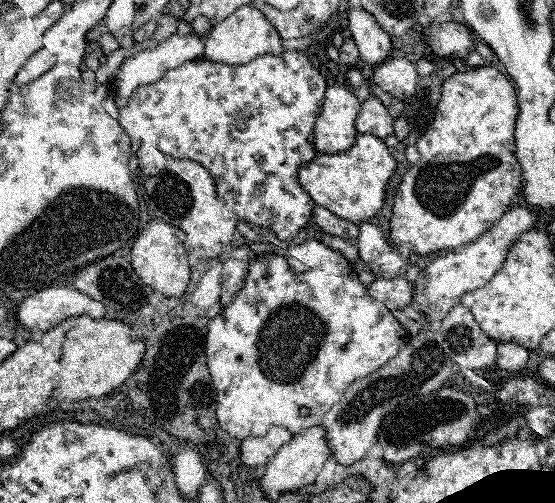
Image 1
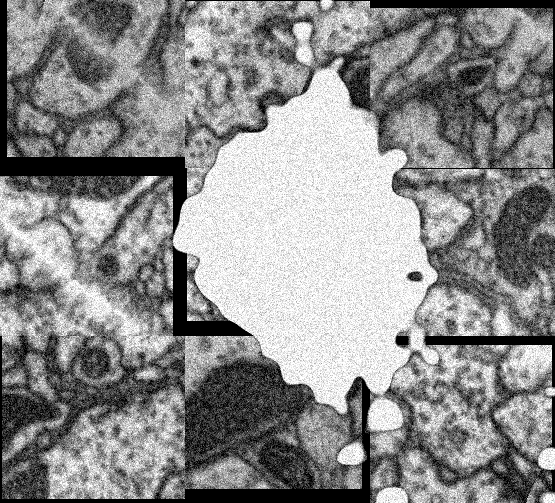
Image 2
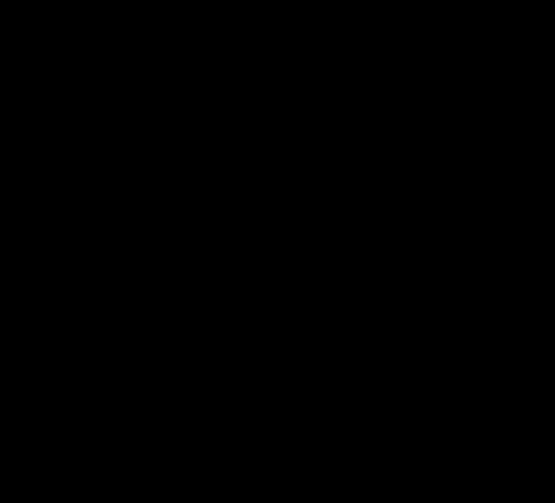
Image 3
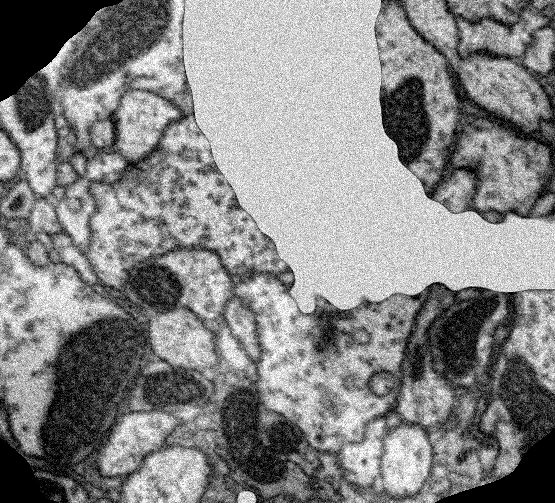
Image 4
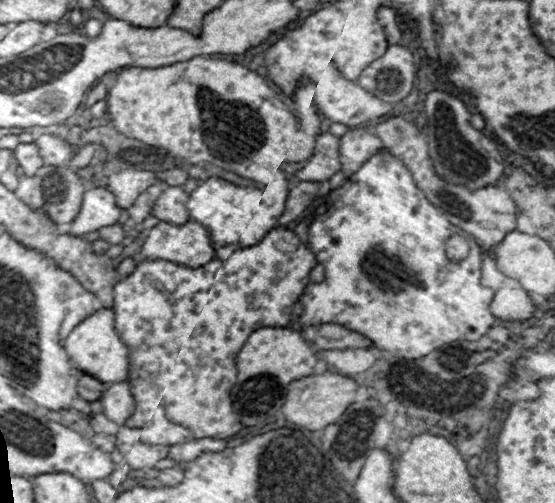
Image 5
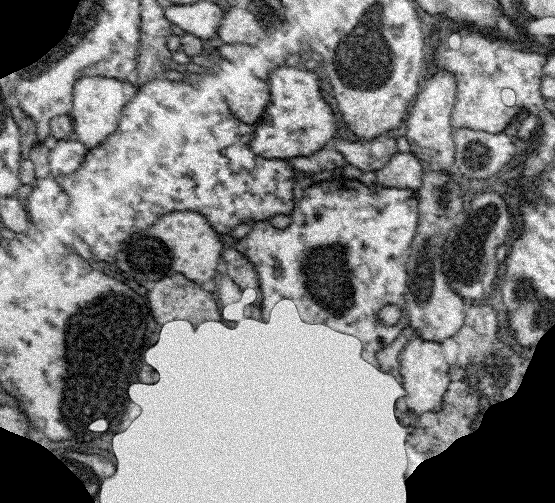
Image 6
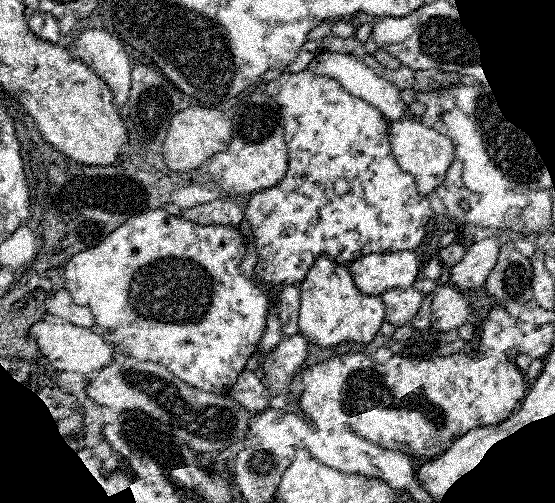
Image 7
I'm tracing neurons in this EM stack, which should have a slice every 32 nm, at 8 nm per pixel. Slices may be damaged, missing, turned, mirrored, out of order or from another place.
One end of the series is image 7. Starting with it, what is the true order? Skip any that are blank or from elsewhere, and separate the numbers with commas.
7, 1, 6, 5, 4, 2

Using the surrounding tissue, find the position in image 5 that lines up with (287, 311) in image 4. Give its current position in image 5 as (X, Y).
(348, 293)

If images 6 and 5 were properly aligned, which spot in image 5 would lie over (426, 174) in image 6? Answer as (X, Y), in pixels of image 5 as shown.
(373, 130)

